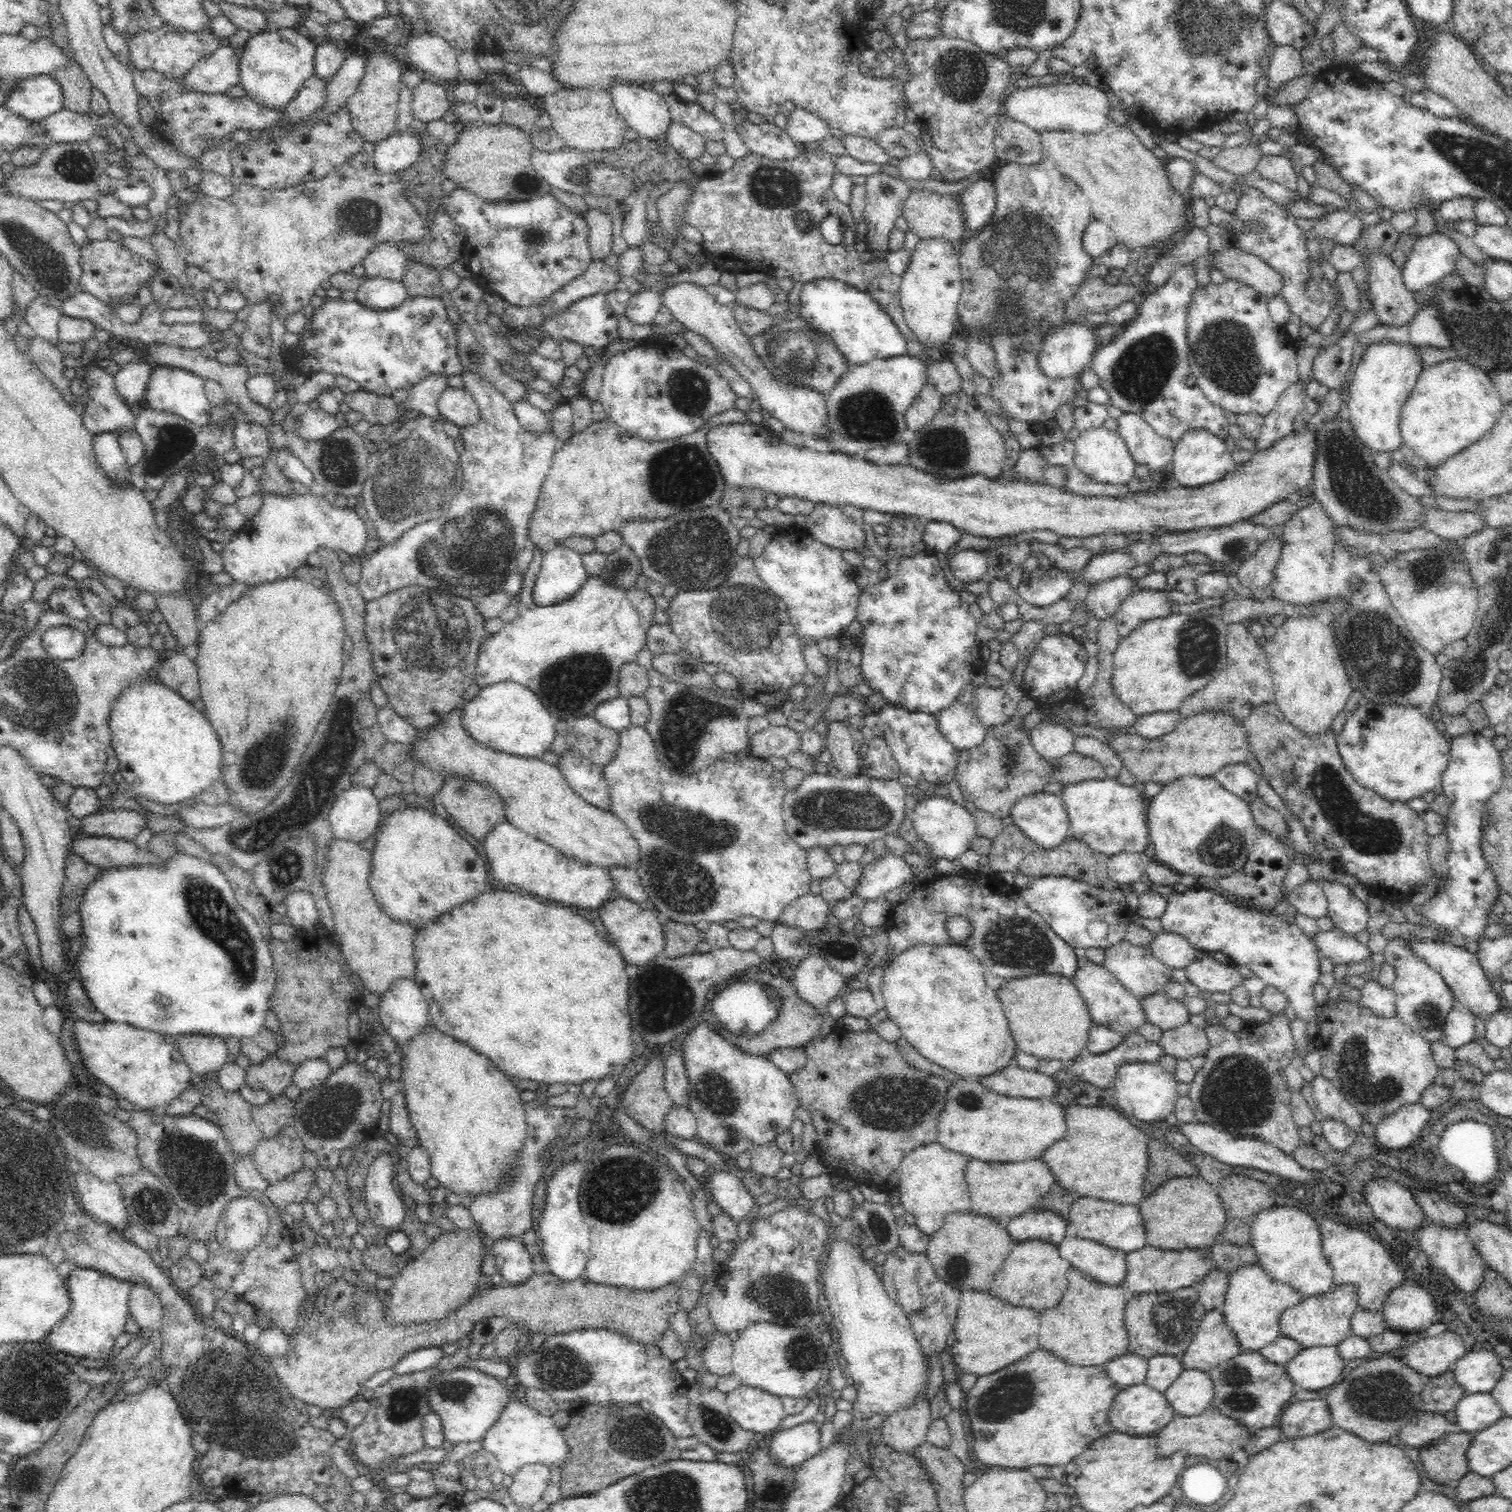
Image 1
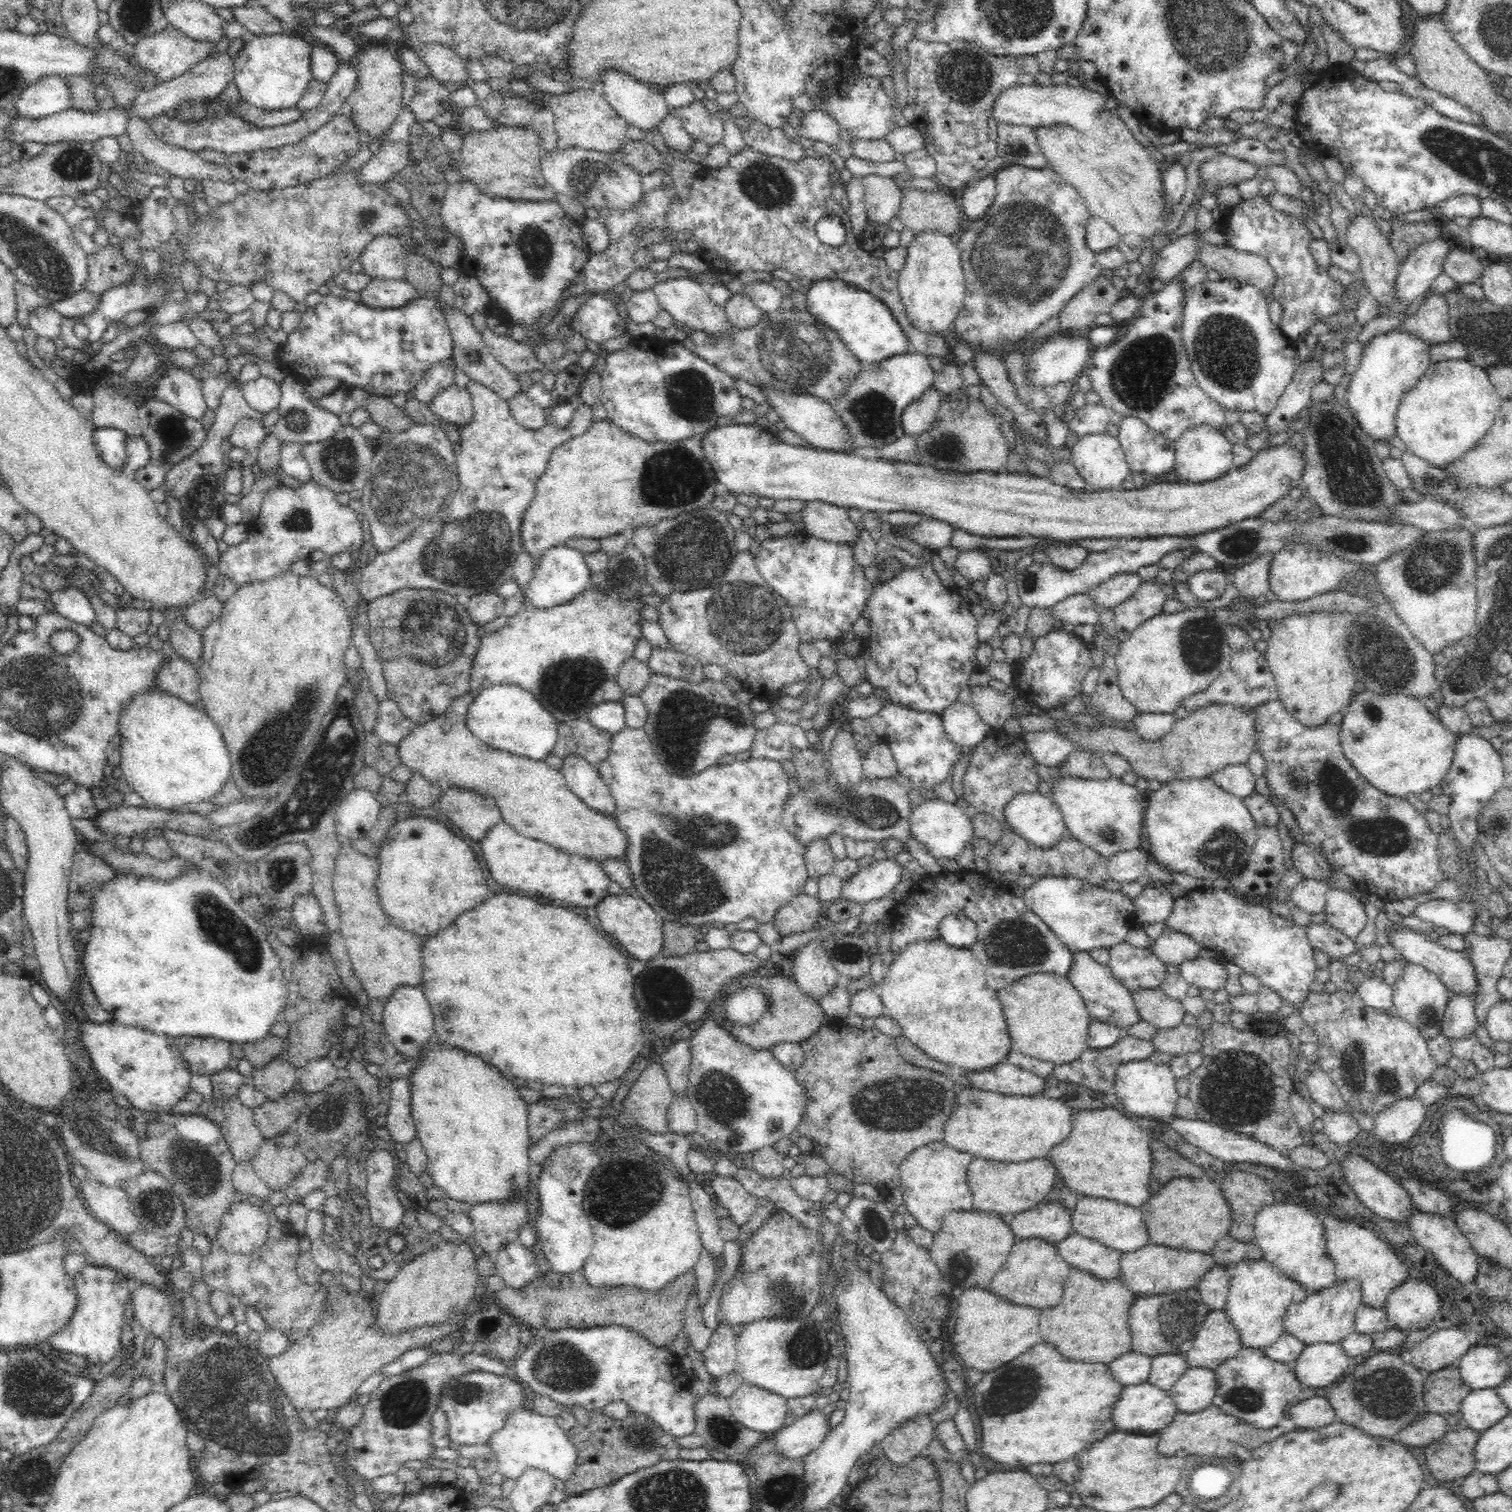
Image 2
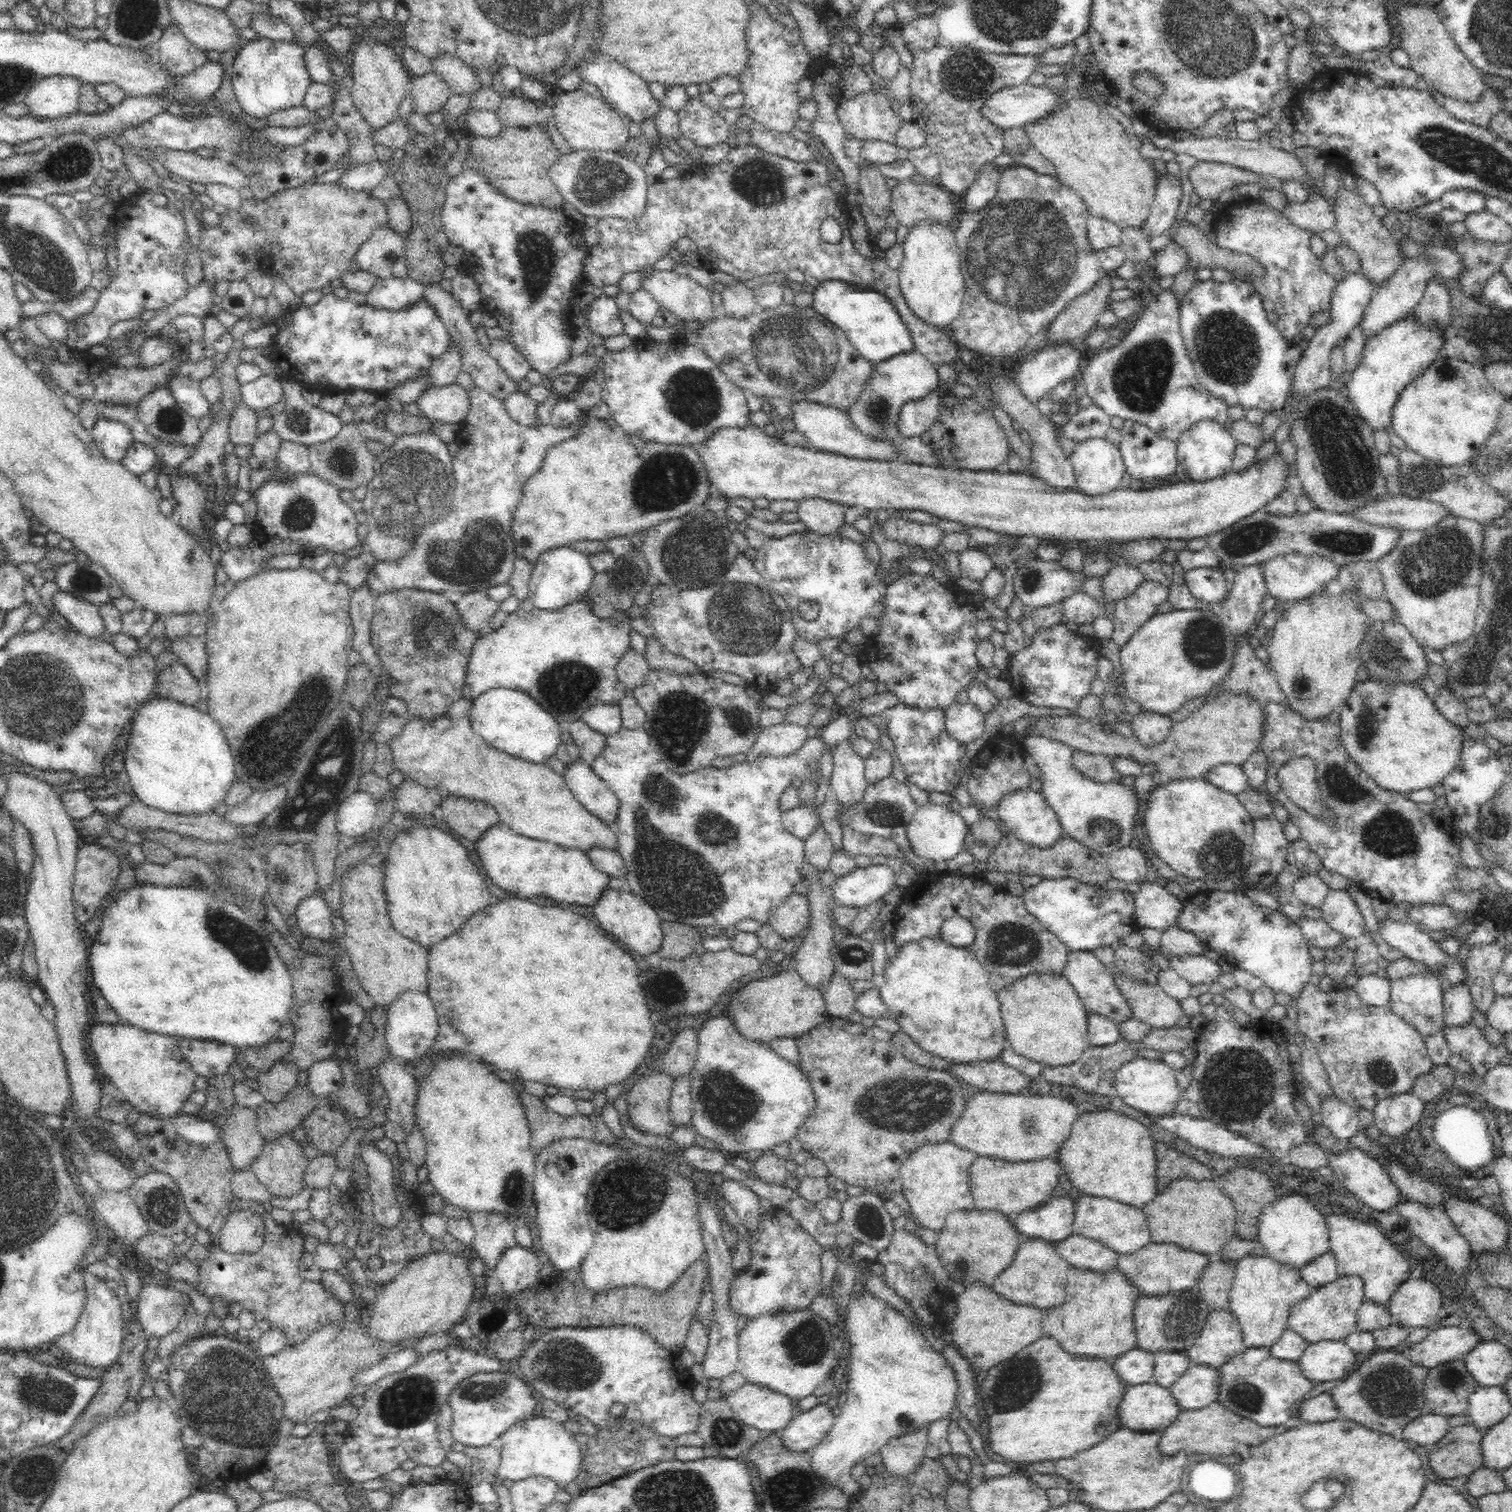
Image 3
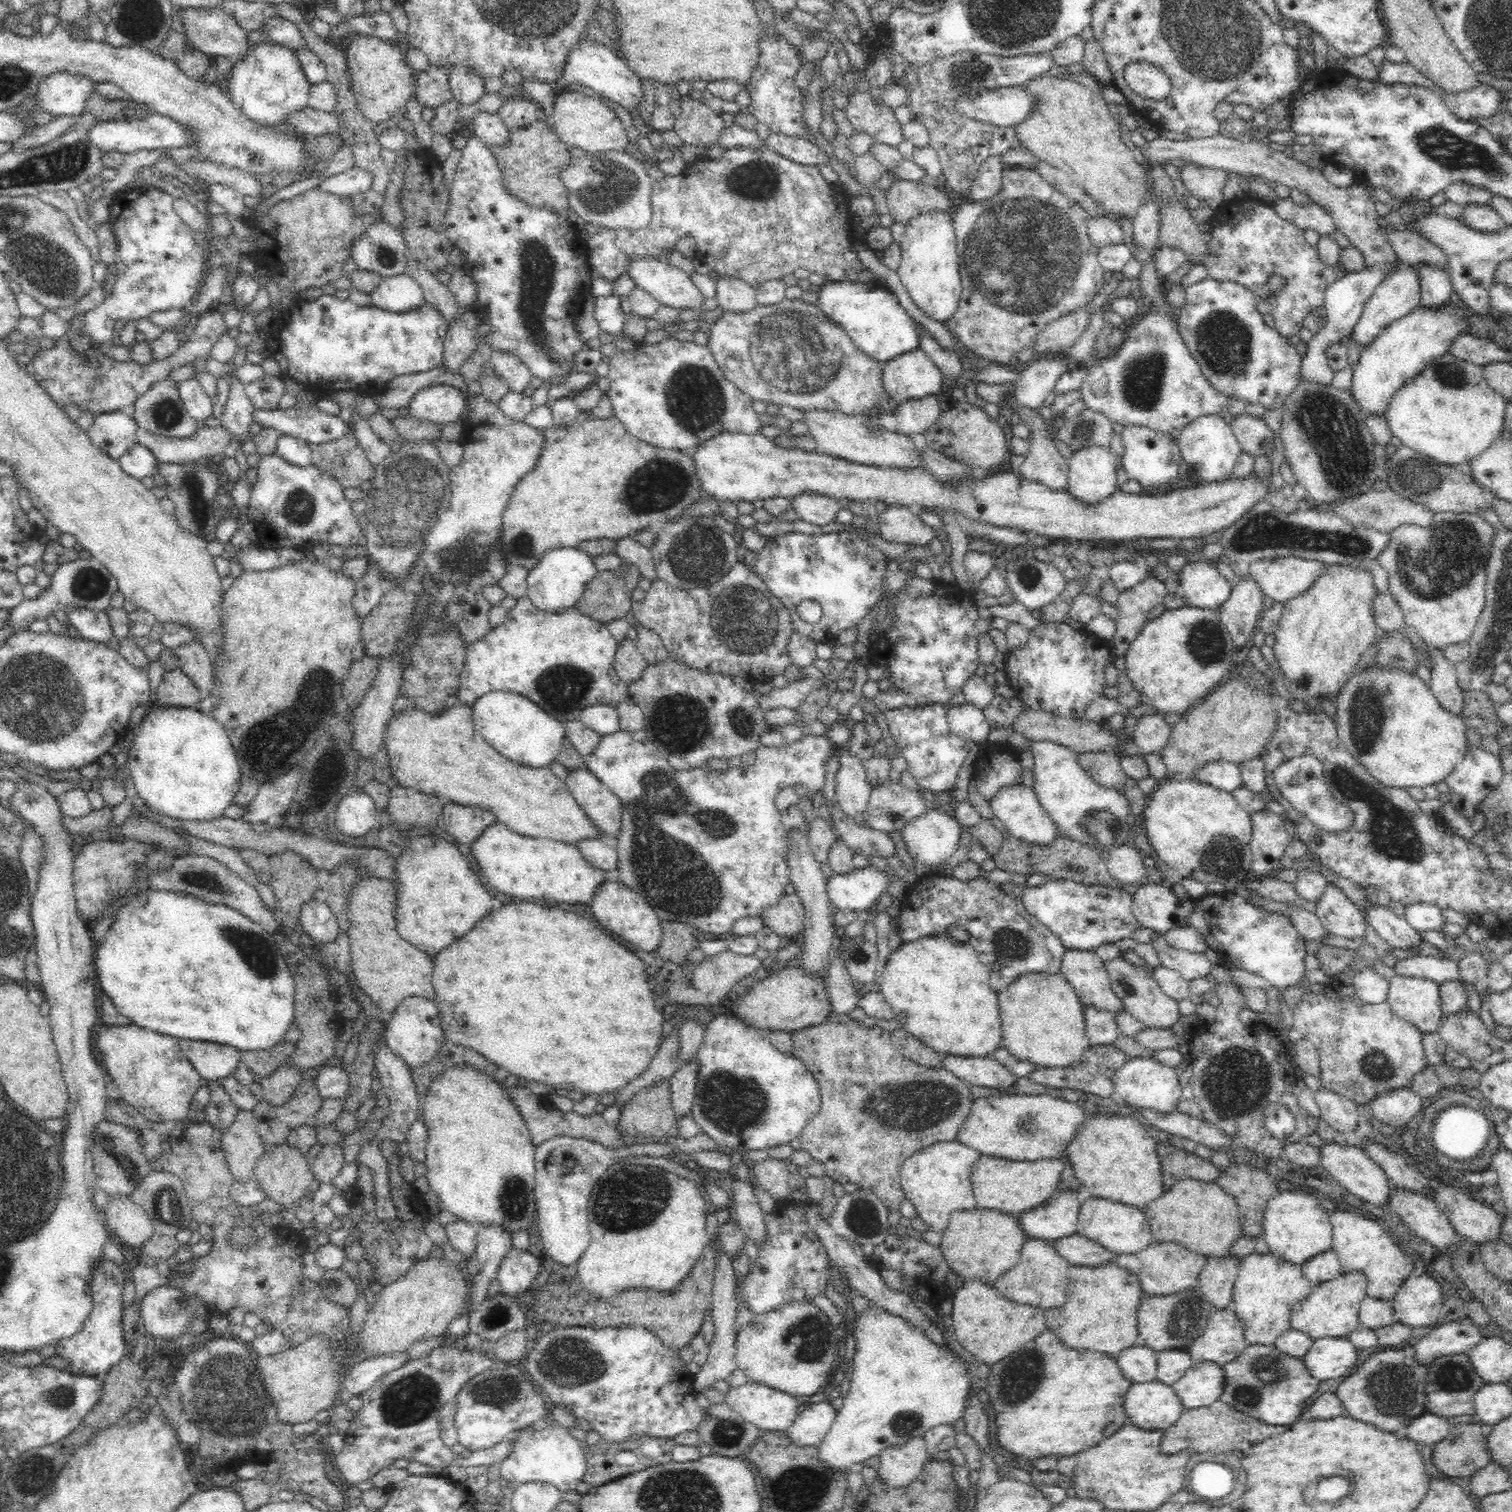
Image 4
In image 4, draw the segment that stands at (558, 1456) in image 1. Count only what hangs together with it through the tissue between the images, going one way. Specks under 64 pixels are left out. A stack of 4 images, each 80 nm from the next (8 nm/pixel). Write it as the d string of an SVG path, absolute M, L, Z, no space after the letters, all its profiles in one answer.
M552 1419L541 1422L538 1420L534 1426L520 1427L512 1432L512 1448L508 1456L502 1459L499 1464L499 1471L504 1480L508 1480L511 1485L514 1483L525 1483L530 1481L552 1483L558 1491L563 1494L574 1490L581 1490L581 1478L585 1473L585 1454L581 1449L581 1442L572 1437L568 1432L569 1429L558 1424Z

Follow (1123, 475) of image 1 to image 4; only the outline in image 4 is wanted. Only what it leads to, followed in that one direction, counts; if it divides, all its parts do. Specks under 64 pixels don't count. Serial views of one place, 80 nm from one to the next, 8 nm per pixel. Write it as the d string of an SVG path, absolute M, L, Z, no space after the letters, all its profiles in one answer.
M1092 443L1077 448L1069 458L1070 478L1065 490L1084 502L1096 502L1118 490L1121 459L1110 451Z

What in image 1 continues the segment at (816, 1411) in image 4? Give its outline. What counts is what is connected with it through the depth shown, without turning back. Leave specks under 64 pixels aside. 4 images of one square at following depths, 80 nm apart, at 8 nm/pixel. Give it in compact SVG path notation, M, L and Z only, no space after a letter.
M814 1421L806 1422L774 1434L766 1451L776 1466L798 1469L821 1450L819 1439L820 1427Z

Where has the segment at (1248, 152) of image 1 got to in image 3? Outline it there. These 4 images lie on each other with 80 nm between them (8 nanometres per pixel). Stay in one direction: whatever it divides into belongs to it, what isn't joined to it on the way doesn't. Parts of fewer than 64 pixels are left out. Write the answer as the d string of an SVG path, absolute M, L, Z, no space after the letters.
M1199 161L1188 172L1188 180L1201 200L1219 205L1220 194L1240 184L1257 183L1262 177L1252 170L1224 161Z

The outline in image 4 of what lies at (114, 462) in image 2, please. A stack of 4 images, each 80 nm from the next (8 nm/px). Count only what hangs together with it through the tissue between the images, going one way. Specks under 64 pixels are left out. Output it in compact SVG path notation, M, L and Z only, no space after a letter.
M110 411L98 413L87 431L96 447L118 461L137 443L137 428L131 412Z

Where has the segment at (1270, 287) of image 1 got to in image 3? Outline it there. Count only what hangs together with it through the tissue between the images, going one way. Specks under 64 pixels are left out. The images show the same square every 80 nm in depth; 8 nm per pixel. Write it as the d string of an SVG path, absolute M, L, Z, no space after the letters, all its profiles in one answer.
M1183 219L1172 230L1170 240L1179 242L1188 249L1188 267L1219 268L1227 272L1232 279L1250 283L1262 280L1266 269L1254 256L1225 249L1210 241L1198 226L1187 224Z

